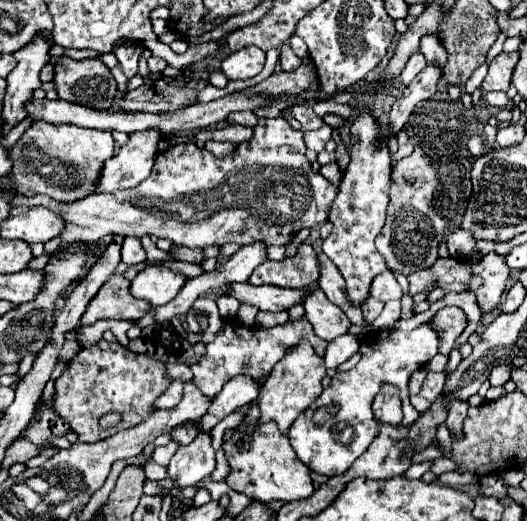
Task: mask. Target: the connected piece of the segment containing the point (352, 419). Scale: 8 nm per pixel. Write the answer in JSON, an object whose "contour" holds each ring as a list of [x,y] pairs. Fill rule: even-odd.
{"contour":[[[422,324],[412,332],[378,330],[362,336],[360,354],[362,354],[360,362],[348,372],[338,372],[332,378],[332,384],[324,388],[320,398],[306,412],[302,412],[298,420],[290,426],[288,438],[294,452],[310,470],[318,474],[336,476],[346,472],[352,466],[352,462],[358,456],[362,456],[366,448],[374,442],[376,434],[380,432],[380,426],[376,426],[376,418],[372,414],[372,400],[376,392],[384,386],[384,382],[390,382],[400,390],[403,419],[399,426],[409,427],[416,420],[420,420],[422,414],[408,400],[408,380],[414,370],[422,368],[434,354],[438,354],[438,336],[428,324]],[[332,402],[340,406],[338,414],[332,420],[328,420],[324,426],[316,426],[312,422],[314,410],[320,406],[328,406]]]}

